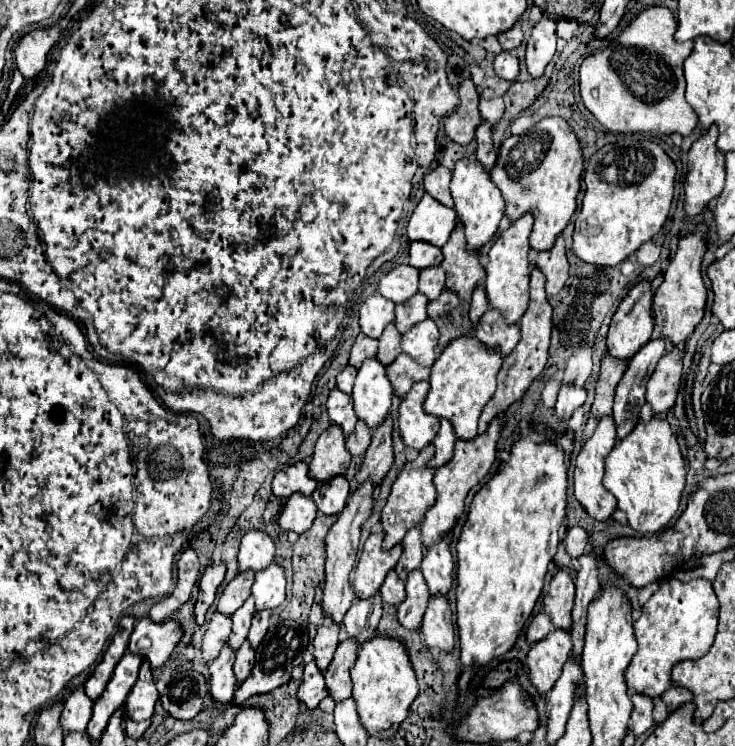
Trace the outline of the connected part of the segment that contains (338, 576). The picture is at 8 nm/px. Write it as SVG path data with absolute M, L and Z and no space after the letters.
M364 482L364 486L360 486L360 490L354 490L348 496L348 504L346 508L340 512L336 524L332 526L332 530L326 536L326 582L324 582L324 596L322 596L322 610L324 616L330 616L334 620L334 624L342 626L342 618L348 612L348 608L354 602L354 590L348 582L350 570L354 568L356 562L356 550L358 550L358 538L360 538L360 526L370 518L372 514L372 506L374 506L374 488L368 486L368 482Z

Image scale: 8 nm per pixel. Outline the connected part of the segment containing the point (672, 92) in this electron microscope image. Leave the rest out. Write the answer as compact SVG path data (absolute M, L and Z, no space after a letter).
M652 6L640 12L630 26L604 50L588 56L580 66L580 96L584 106L594 114L594 118L610 132L652 132L652 134L682 134L688 136L696 128L696 112L688 106L684 98L684 74L682 64L692 52L692 42L678 44L674 40L676 20L672 12L664 6Z

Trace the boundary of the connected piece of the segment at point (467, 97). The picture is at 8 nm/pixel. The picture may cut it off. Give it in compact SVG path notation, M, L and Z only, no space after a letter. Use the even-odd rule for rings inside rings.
M464 80L458 94L460 94L460 106L450 116L444 118L444 132L456 144L466 146L474 138L482 118L478 110L478 92L472 80Z

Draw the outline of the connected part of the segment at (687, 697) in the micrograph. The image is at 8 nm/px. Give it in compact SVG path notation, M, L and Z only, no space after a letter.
M672 686L672 688L668 688L668 690L660 696L660 700L662 700L666 706L670 706L670 710L674 710L674 708L690 702L690 700L692 700L692 692L688 692L686 688L680 688L680 686Z

